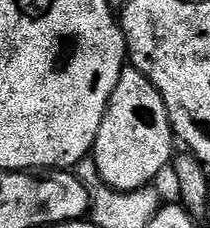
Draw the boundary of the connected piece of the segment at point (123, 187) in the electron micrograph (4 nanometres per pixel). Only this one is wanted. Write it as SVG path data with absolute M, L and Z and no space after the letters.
M133 67L123 69L92 150L104 183L121 193L147 188L161 175L162 168L171 164L176 153L174 145L174 129L160 91L156 91L153 83L140 70Z

